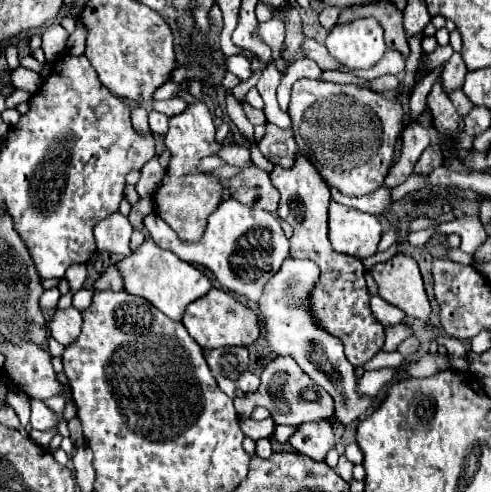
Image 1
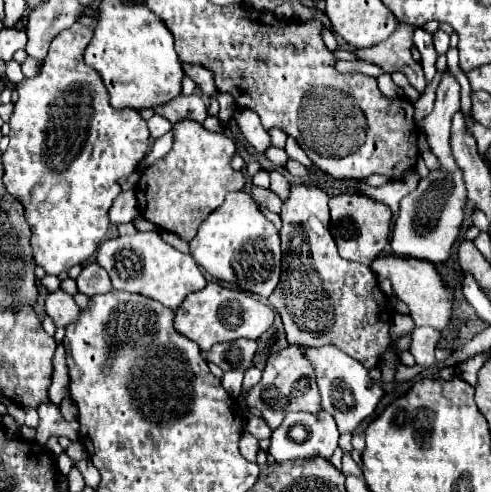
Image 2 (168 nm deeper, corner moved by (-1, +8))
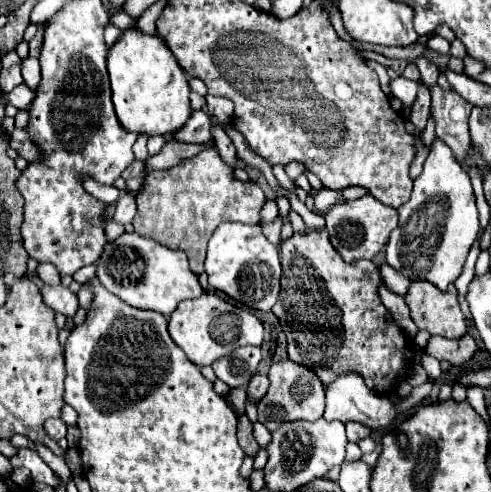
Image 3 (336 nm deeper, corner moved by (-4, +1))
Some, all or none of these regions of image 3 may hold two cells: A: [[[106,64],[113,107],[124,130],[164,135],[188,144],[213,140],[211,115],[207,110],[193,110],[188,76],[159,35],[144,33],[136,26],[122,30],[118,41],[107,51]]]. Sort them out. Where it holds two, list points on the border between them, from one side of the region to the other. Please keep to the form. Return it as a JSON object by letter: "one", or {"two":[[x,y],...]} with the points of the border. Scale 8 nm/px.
{"A":{"two":[[193,110],[187,120],[169,136]]}}

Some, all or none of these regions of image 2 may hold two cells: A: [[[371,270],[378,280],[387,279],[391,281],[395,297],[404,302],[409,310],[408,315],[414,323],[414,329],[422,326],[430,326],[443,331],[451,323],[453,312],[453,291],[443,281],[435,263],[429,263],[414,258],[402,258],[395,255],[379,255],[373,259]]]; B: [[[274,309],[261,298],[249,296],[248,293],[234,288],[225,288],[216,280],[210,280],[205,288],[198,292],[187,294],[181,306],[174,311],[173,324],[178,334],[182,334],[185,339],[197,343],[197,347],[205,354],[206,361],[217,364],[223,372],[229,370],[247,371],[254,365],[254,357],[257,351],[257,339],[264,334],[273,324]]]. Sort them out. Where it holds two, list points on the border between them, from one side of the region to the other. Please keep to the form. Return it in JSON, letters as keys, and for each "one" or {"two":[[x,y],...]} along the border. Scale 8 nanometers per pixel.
{"A":"one","B":{"two":[[255,341],[239,337],[214,344],[204,353]]}}

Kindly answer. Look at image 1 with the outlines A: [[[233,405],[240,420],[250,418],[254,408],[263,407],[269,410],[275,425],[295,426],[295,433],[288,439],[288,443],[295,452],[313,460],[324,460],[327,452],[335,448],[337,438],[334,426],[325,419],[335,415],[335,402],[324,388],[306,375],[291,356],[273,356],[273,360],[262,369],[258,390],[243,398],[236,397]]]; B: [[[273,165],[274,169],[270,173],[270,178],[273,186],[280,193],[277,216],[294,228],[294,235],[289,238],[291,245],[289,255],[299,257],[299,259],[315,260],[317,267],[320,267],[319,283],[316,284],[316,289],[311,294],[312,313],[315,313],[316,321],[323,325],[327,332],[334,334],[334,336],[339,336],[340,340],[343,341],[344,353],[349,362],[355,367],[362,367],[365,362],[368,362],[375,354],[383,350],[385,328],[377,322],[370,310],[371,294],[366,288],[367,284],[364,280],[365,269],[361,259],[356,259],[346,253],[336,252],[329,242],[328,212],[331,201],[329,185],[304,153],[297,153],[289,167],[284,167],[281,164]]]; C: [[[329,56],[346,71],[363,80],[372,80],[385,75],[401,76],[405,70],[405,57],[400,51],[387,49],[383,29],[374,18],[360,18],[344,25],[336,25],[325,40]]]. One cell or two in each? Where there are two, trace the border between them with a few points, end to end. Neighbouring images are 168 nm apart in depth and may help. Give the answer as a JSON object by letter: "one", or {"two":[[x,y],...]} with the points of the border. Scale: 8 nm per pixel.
{"A":{"two":[[324,419],[307,421],[301,423],[296,428]]},"B":"one","C":{"two":[[387,49],[373,66],[354,72]]}}

